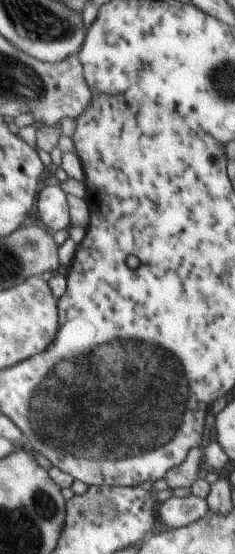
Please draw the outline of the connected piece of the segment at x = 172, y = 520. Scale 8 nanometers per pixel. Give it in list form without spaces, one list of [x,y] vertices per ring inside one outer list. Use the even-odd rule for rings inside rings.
[[[191,494],[184,498],[168,498],[158,504],[155,515],[157,522],[175,529],[200,520],[208,511],[207,499]]]

